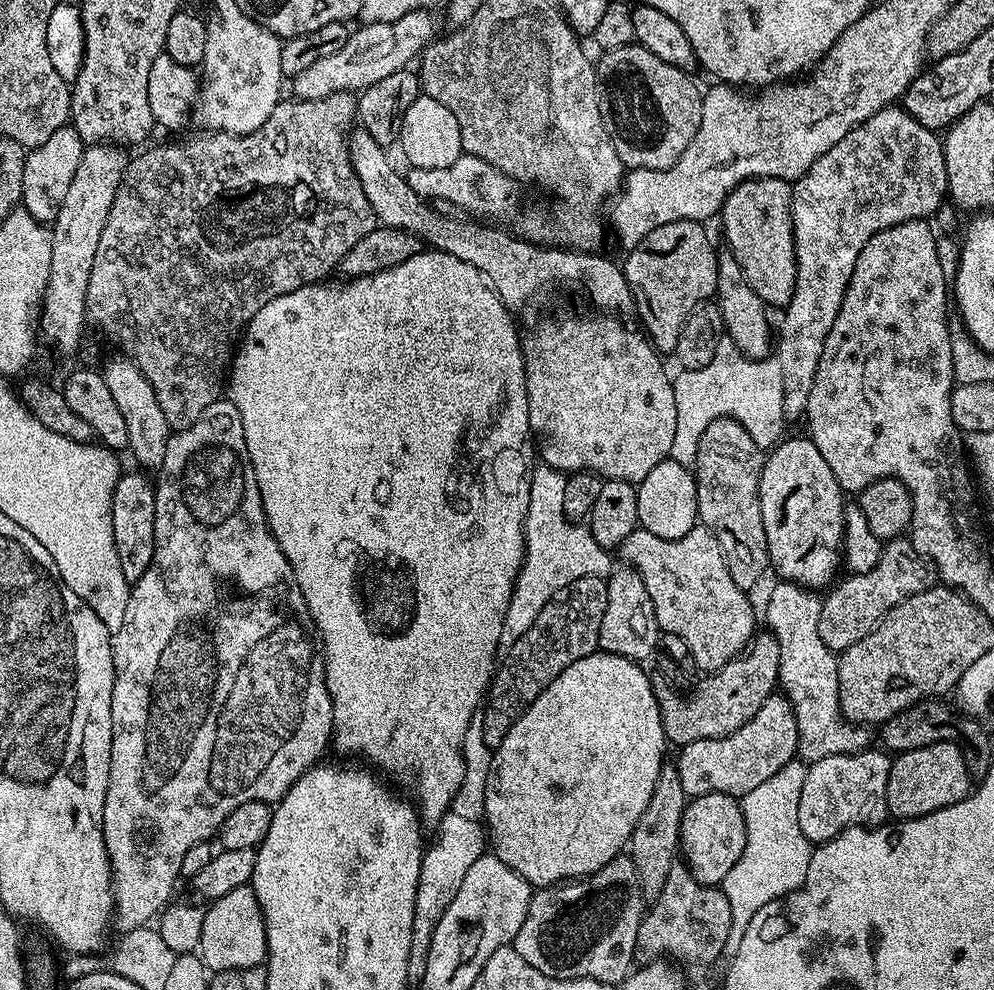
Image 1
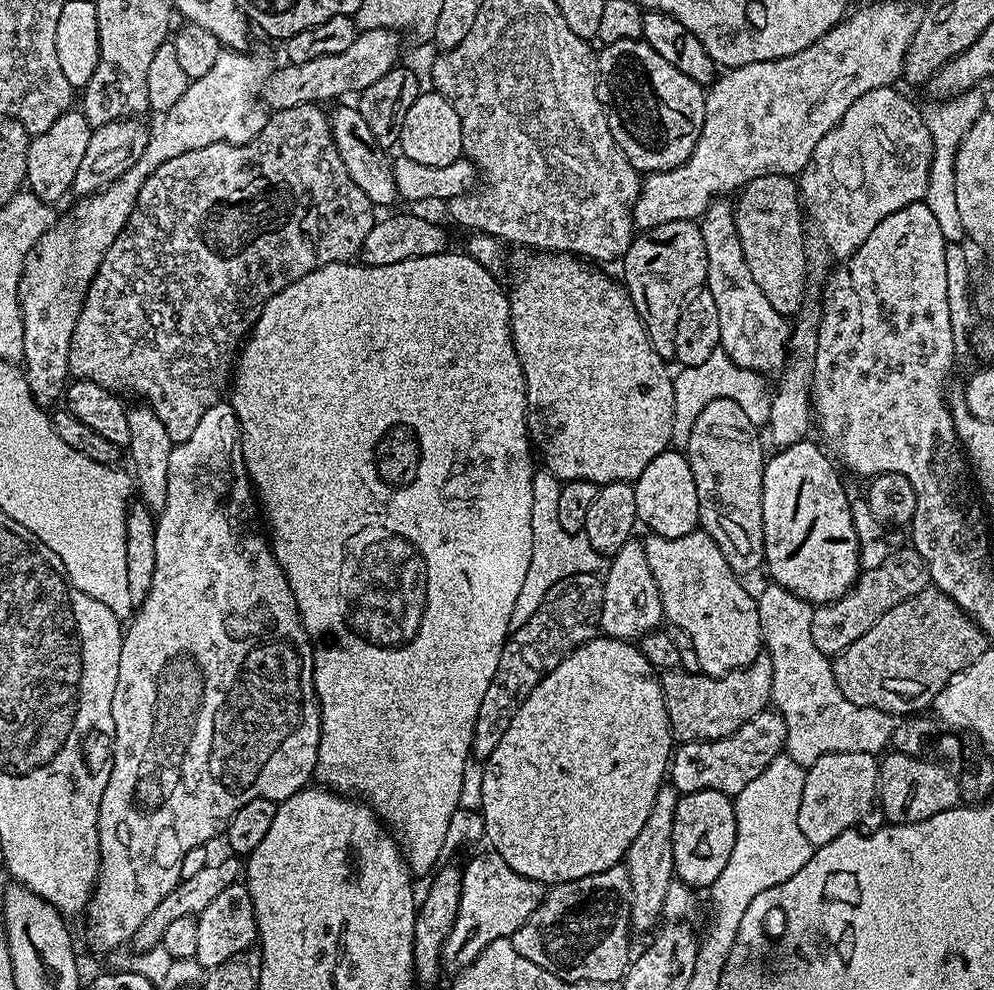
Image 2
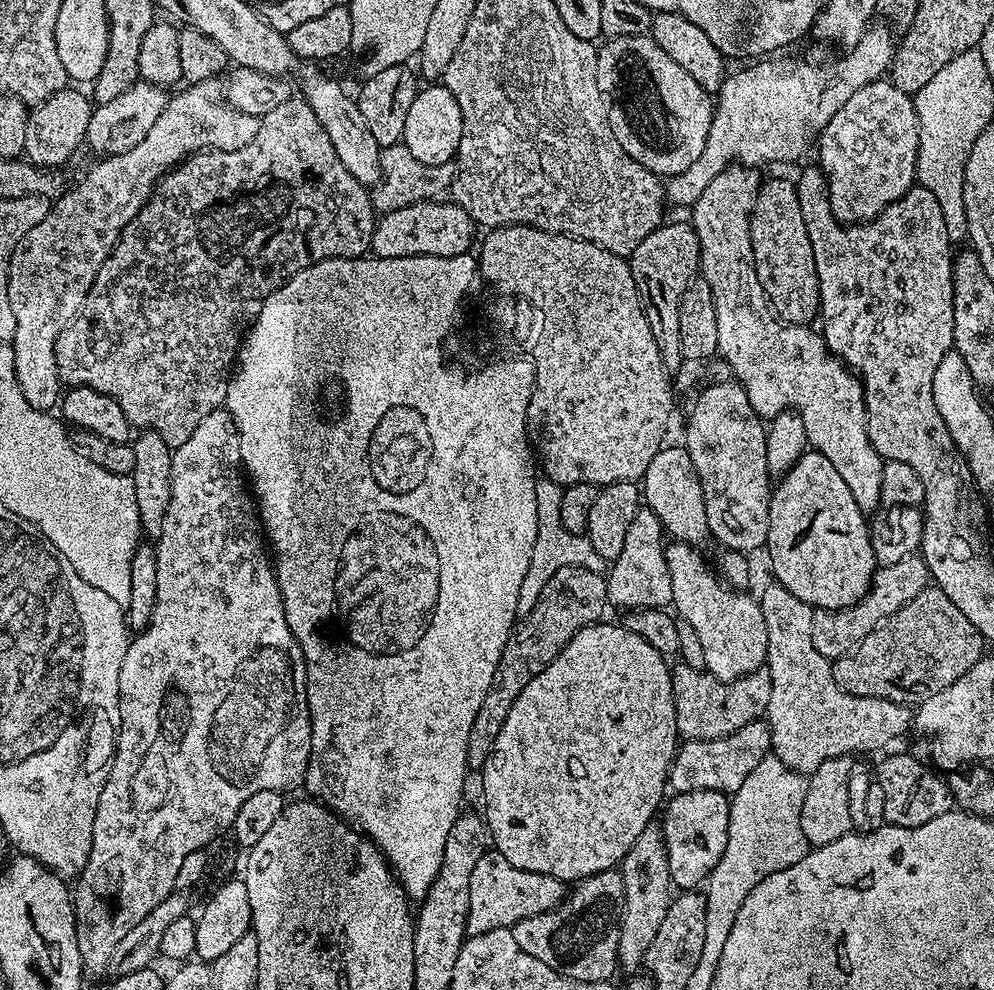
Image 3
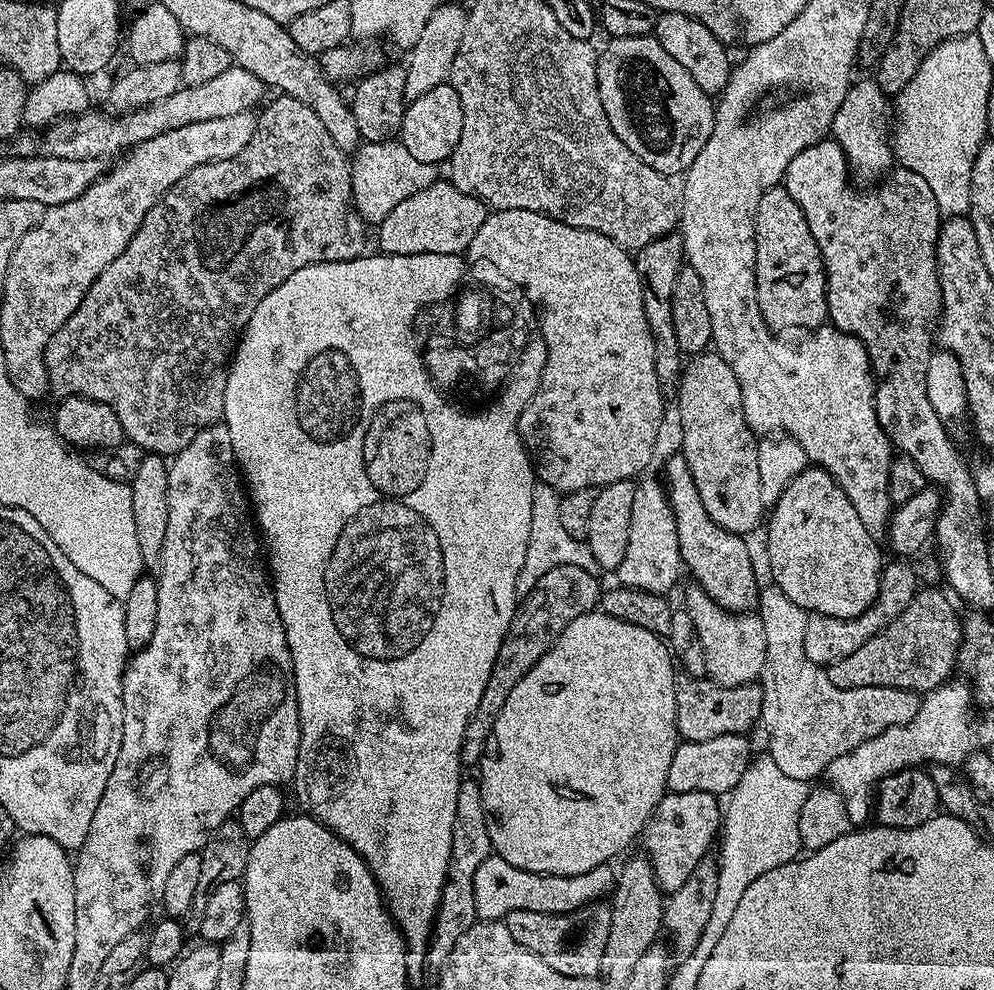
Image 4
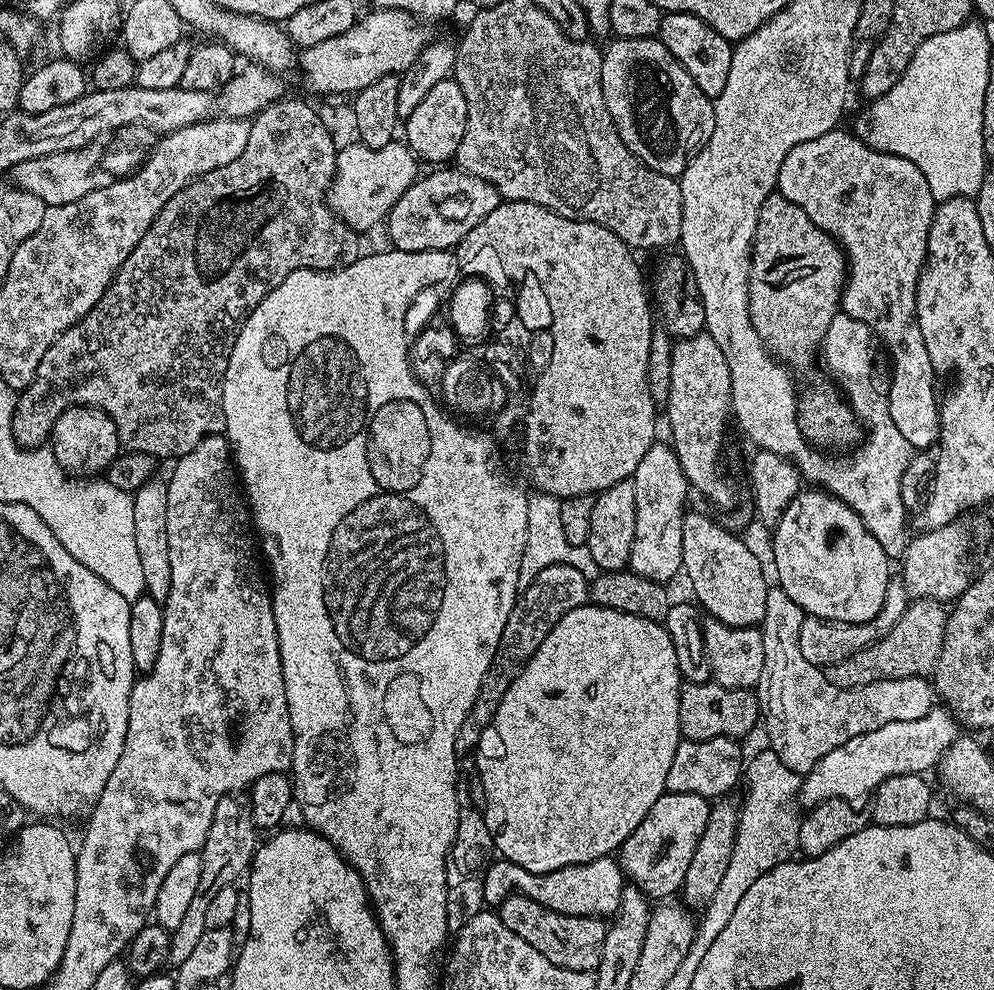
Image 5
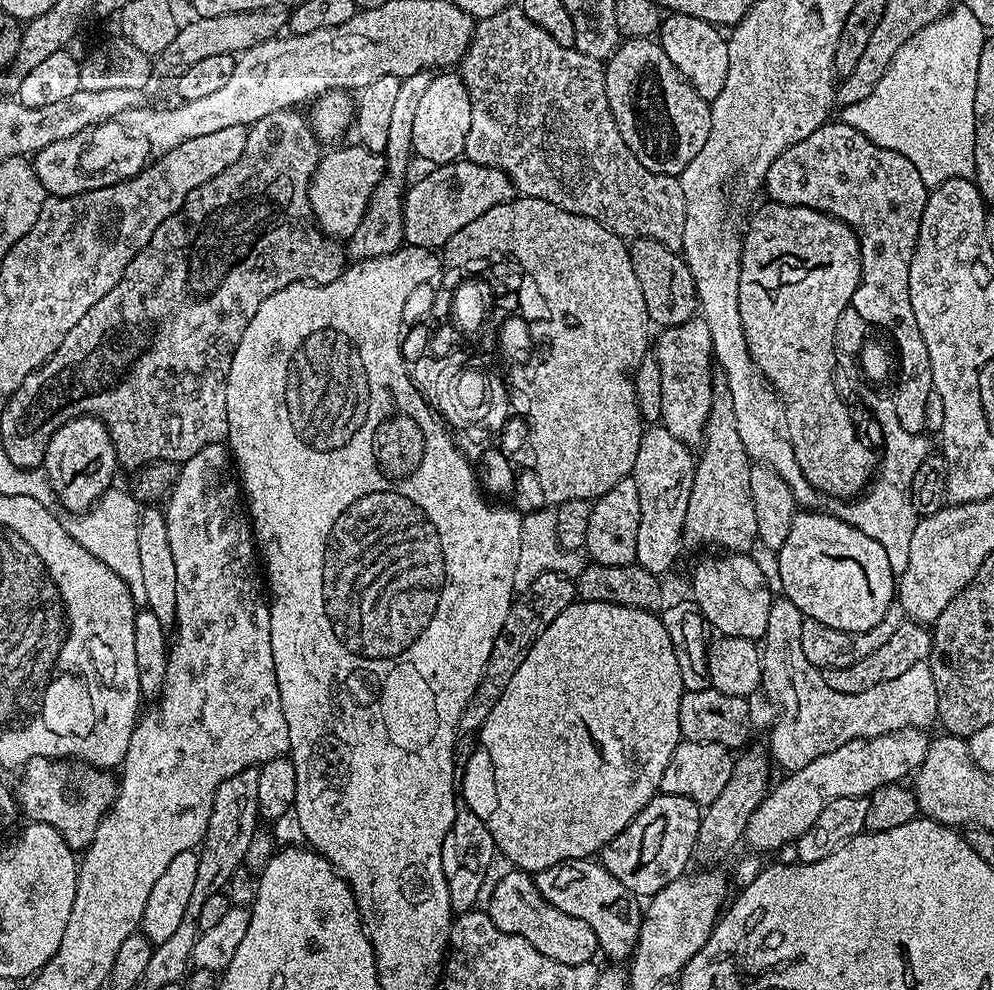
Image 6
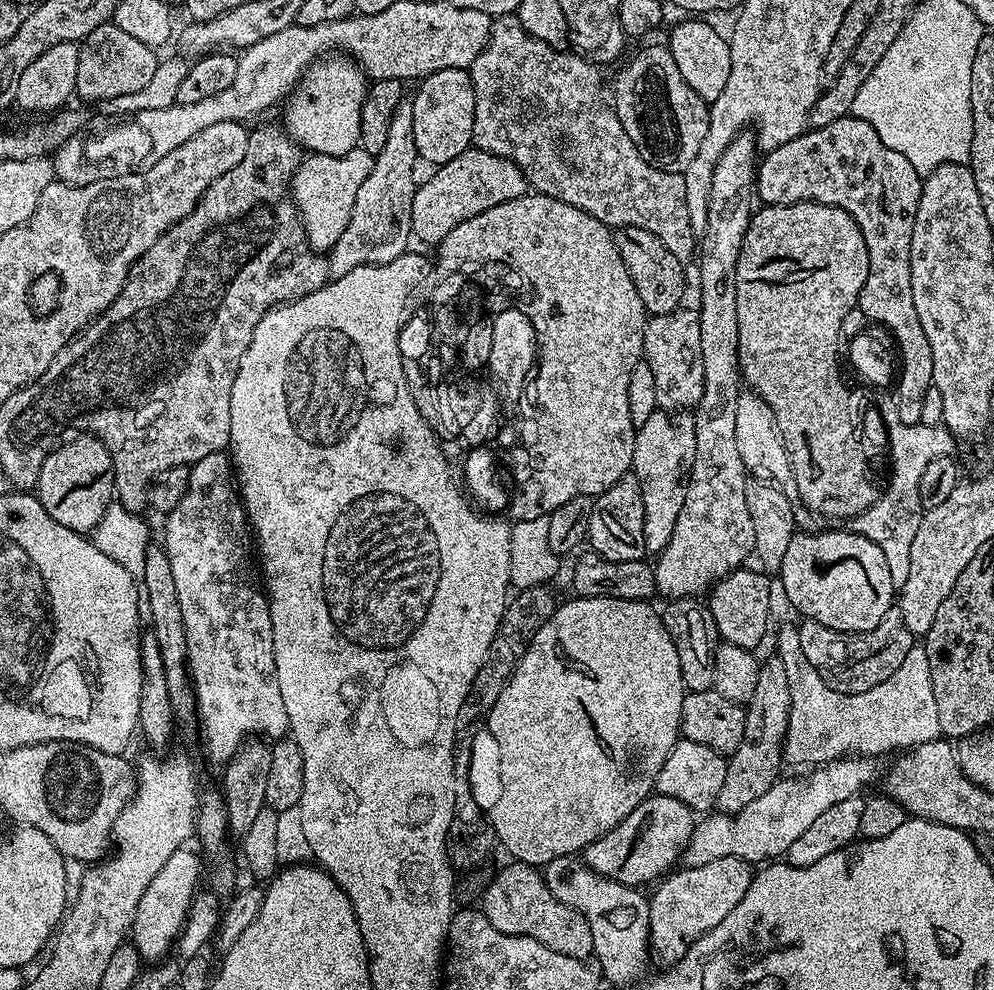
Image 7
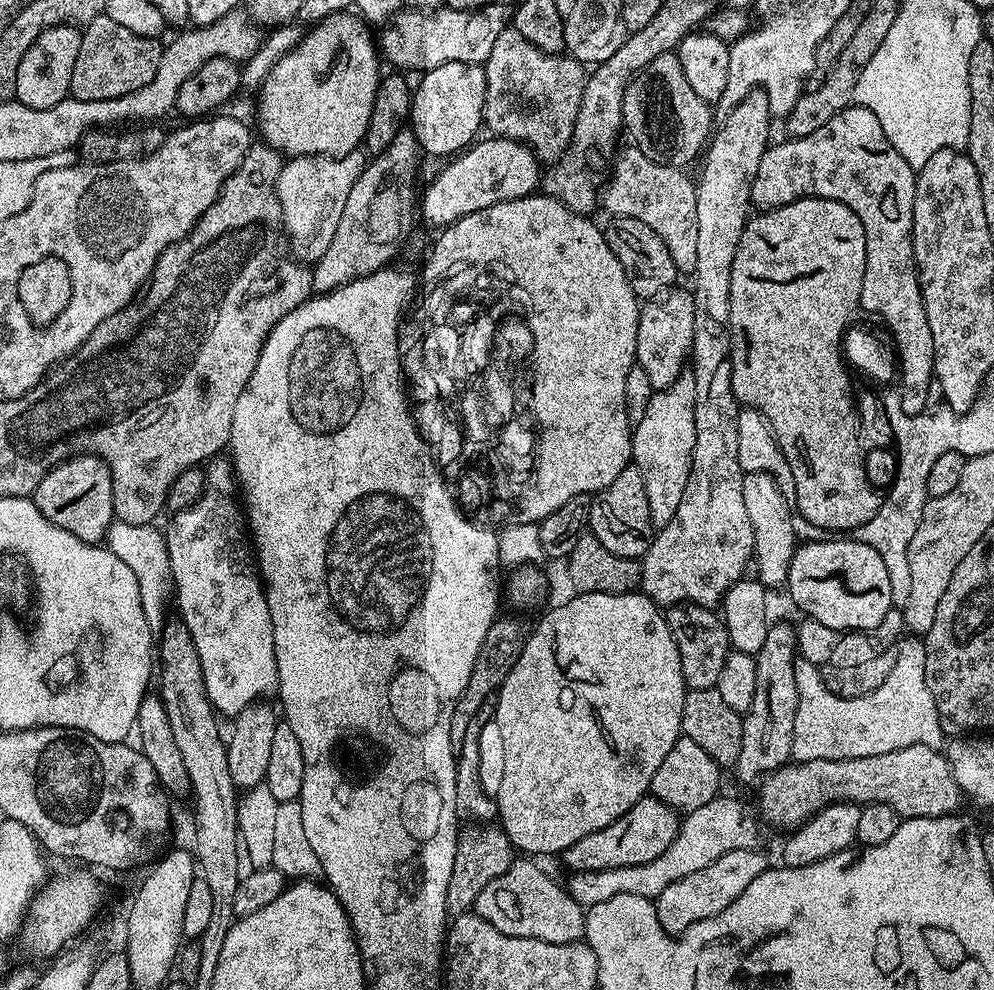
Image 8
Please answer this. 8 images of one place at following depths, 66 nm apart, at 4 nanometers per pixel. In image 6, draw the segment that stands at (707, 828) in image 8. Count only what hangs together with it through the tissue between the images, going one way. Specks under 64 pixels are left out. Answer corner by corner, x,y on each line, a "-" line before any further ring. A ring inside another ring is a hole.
903,728
874,738
858,738
846,742
846,746
838,746
838,750
830,750
830,754
822,754
822,758
814,758
814,762
802,766
802,770
787,773
781,784
771,785
768,795
753,810
744,831
744,840
752,847
749,849
765,854
783,844
791,845
814,826
814,818
818,818
830,802
838,802
838,798
868,797
878,786
907,781
907,776
909,779
926,758
928,734
922,728

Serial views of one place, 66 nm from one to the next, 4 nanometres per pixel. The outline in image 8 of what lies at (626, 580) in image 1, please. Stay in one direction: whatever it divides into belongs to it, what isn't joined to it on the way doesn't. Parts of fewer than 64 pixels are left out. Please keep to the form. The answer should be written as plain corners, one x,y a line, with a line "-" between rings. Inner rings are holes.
685,370
668,388
653,391
646,414
632,429
632,464
642,474
646,486
646,502
650,505
650,522
659,530
674,518
692,465
694,450
694,406
697,379

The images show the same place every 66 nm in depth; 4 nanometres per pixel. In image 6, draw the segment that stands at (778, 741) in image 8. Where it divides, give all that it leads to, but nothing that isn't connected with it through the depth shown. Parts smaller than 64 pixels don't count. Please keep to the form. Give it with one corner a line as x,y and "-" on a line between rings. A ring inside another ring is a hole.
751,748
741,751
735,757
730,779
726,781
722,794
718,794
718,798
714,798
714,802
710,802
703,809
694,853
695,859
704,863
701,865
719,865
716,864
719,860
726,859
735,850
736,843
741,843
744,840
744,831
750,822
753,810
761,804
770,791
770,779
768,780
769,753
767,751
759,752
758,749

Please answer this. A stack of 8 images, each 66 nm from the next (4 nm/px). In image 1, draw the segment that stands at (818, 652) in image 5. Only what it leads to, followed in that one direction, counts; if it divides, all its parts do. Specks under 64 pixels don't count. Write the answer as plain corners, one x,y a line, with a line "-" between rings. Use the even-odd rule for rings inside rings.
897,538
887,541
881,547
874,570
866,570
866,574
845,575
845,580
841,579
827,593
829,596
825,595
821,599
816,627
818,638
826,642
831,652
839,654
846,651
850,646
854,646
854,642
866,638
870,630
877,628
890,609
901,604
906,598
929,588
928,572
930,576
929,561
920,555
911,539

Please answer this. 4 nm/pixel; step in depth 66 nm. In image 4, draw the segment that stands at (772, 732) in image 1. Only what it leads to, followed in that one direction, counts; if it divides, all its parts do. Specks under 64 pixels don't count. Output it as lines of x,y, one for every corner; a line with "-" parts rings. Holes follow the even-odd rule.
722,734
722,738
710,738
706,742
686,740
677,743
674,758
670,758
668,792
705,792
717,798
731,793
742,774
746,774
748,761
754,756
748,739
747,735

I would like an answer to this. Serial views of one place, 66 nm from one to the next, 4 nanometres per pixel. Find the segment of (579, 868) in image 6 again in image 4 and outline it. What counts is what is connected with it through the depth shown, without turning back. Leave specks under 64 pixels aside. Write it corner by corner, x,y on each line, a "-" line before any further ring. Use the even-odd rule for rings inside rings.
495,854
486,858
474,874
474,910
477,921
503,921
514,910
535,912
572,912
607,897
614,887
614,872
608,864
598,866
577,876
547,876
541,872
527,872
510,866

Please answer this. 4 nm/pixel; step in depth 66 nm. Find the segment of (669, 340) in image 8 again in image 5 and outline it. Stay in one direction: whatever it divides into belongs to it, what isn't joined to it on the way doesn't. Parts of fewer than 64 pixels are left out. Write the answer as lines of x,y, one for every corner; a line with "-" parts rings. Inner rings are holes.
704,330
694,337
677,339
672,345
670,398
666,405
668,428
672,431
670,447
676,451
689,485
712,503
728,509
733,507
736,494
724,481
720,451
724,448
724,431
728,428
731,407
730,366
726,366
718,342

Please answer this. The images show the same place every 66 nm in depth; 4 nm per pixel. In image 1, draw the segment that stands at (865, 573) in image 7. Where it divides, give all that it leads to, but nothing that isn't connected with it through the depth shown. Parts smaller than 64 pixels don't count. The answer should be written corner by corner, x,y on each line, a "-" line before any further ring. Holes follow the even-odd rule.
810,438
803,439
785,439
767,453
760,475
762,526
766,530
768,562
774,572
776,568
775,575
789,584
801,584
803,588
821,590
824,587
827,589
837,579
836,571
841,571
842,568
846,496
840,483
834,478
834,470
830,470
830,466
826,466
826,458
818,454
818,446
814,446

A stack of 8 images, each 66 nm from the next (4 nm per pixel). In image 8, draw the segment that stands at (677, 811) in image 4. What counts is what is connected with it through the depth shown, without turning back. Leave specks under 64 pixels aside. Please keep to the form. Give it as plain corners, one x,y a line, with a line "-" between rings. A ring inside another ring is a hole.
649,794
630,806
622,818
610,822
610,826
602,826
602,830
594,830
594,834
586,834
586,838
574,842
574,846
562,853
562,860
569,873
642,866
646,862
654,862
654,858
658,858
670,846
670,842
674,842
680,832
680,822
677,809

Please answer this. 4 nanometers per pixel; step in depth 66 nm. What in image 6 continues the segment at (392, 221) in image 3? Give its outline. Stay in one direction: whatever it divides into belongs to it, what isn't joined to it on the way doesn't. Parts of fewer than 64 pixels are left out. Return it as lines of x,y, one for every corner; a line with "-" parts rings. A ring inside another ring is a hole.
461,158
454,164
433,167
431,171
404,194
404,244
413,248
443,249
444,243
454,238
462,226
514,196
512,179
501,168
482,166

